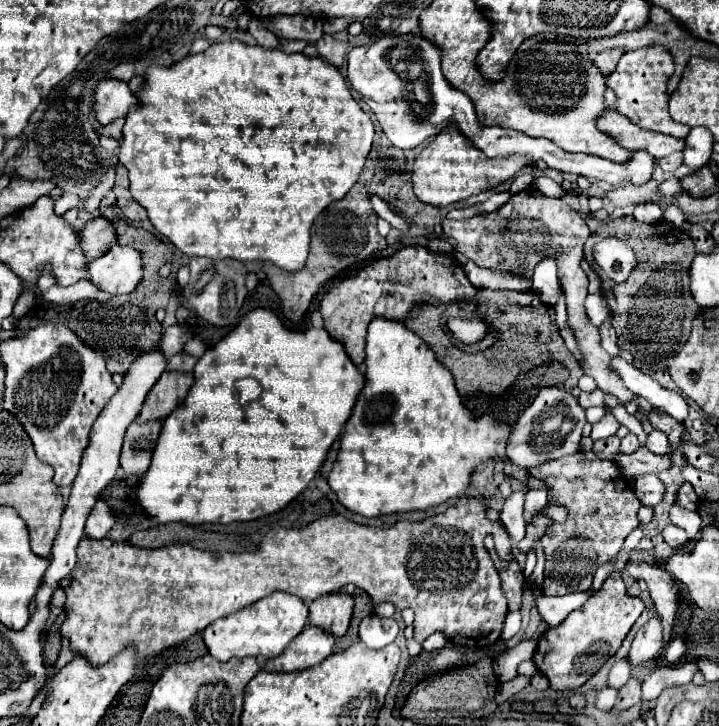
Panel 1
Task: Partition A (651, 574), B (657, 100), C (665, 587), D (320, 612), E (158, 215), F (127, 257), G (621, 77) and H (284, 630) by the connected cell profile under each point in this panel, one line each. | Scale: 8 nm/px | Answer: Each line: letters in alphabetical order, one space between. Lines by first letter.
A C
B G
D
E
F
H

